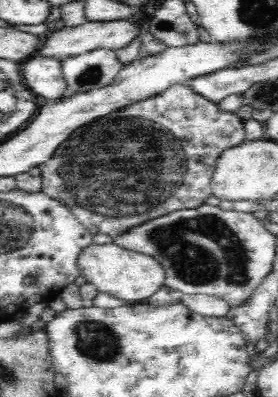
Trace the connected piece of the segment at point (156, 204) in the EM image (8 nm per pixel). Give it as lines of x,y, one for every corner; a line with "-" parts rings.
172,82
156,94
125,103
76,127
54,154
39,165
42,192
66,205
92,236
106,234
114,239
165,214
202,206
213,194
212,178
220,155
224,150
242,144
245,132
245,122
234,112
221,110
218,103
194,90
188,82

